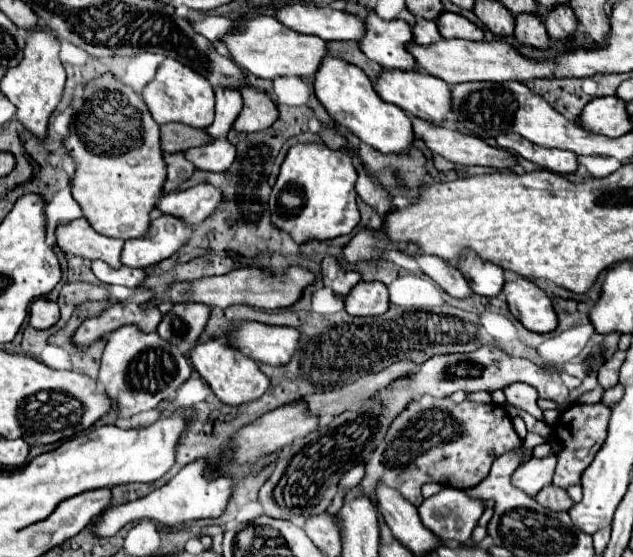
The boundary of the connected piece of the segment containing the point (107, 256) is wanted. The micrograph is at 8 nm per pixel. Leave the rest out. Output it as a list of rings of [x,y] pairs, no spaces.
[[[85,218],[59,224],[55,230],[55,238],[57,238],[57,246],[65,254],[81,256],[85,260],[103,260],[111,268],[117,268],[121,264],[119,256],[123,250],[123,240],[107,238],[95,232]]]

